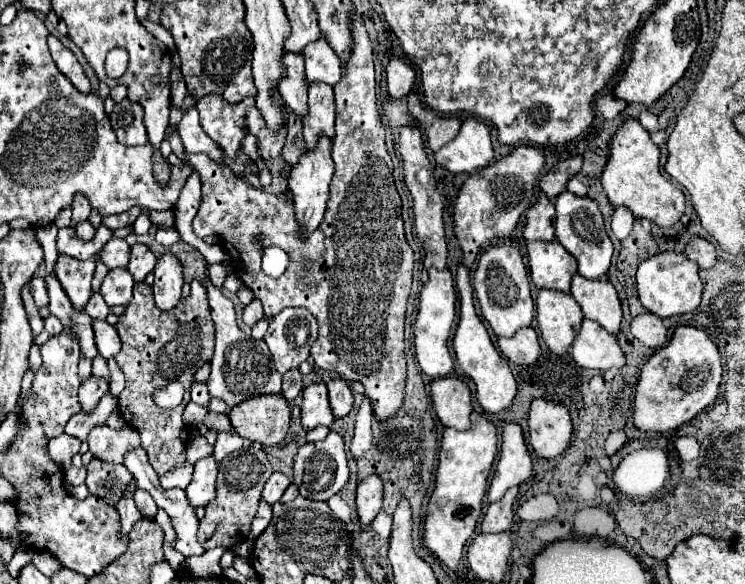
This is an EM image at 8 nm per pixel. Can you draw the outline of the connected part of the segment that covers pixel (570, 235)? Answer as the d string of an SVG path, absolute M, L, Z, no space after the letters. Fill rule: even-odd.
M564 190L556 198L554 206L556 206L556 238L578 260L578 274L582 274L588 280L604 278L610 268L610 262L612 262L614 246L606 234L598 204L594 200L590 200L588 196L578 198L578 196L570 194L568 190Z

